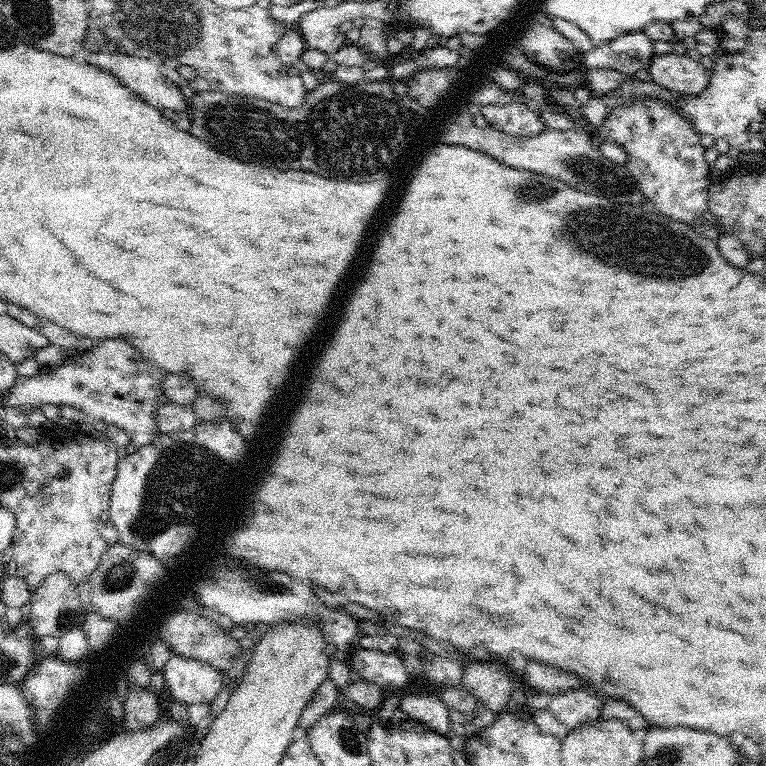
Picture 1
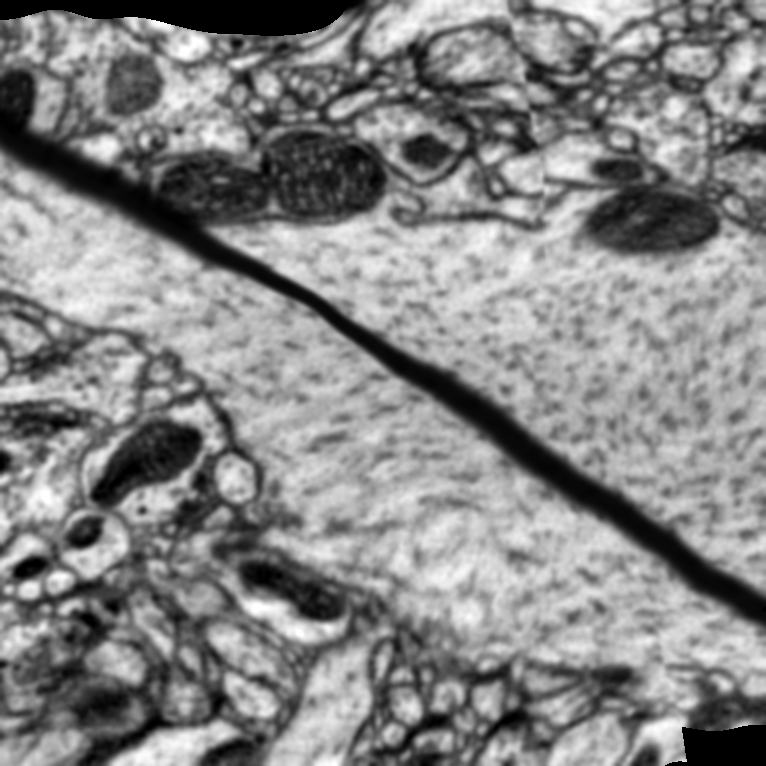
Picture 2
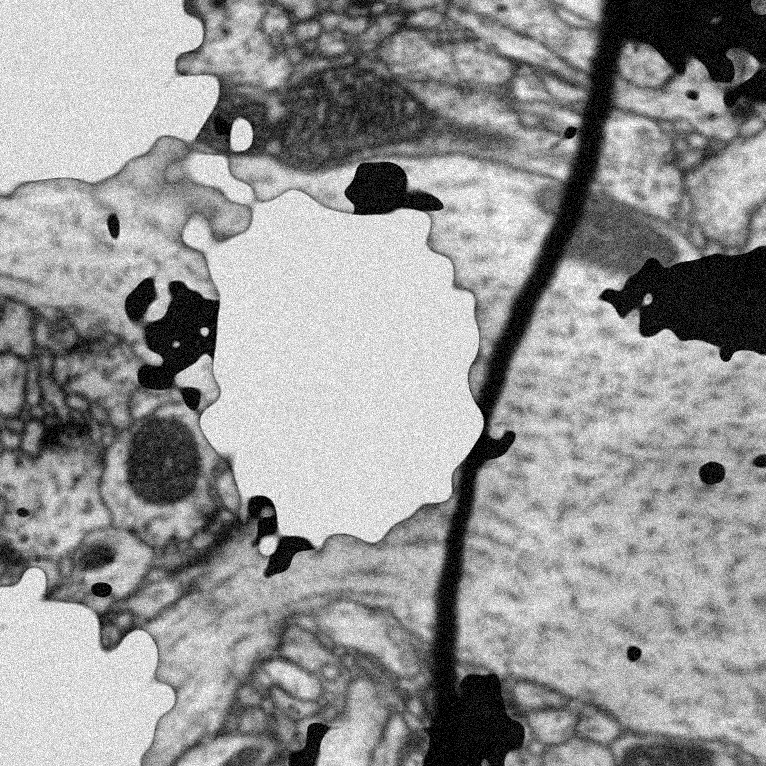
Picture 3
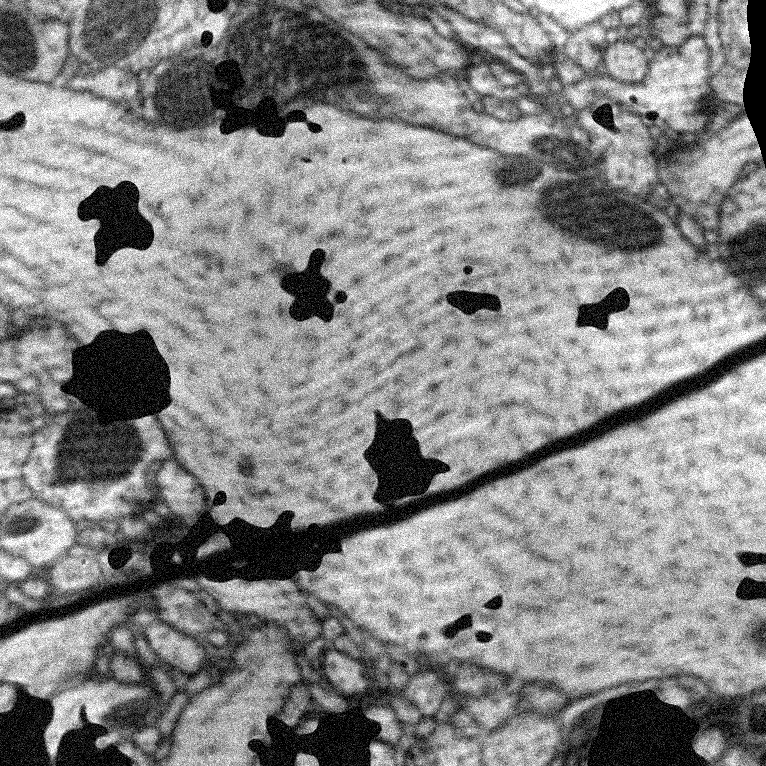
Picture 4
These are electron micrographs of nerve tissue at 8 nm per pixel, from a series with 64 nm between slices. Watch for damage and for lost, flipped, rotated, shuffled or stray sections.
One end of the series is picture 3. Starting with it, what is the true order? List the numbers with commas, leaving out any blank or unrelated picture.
3, 4, 1, 2

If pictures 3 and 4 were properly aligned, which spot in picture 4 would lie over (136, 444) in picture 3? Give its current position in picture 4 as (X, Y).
(68, 428)

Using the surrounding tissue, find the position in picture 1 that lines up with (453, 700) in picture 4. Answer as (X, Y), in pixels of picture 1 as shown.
(526, 698)

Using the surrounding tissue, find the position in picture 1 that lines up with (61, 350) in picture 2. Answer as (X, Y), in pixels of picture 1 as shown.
(66, 354)

